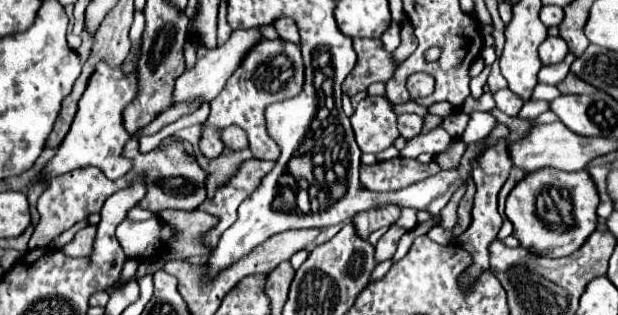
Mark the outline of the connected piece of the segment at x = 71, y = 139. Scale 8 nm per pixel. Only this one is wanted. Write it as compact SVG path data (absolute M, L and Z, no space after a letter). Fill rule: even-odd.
M99 63L93 77L89 79L89 85L83 97L79 99L77 117L69 133L65 135L63 143L59 145L55 155L49 159L45 169L35 177L35 181L51 181L53 177L59 177L59 175L65 175L69 171L89 167L89 165L101 167L101 171L109 179L123 177L131 169L131 161L123 159L121 153L123 153L125 143L131 139L131 135L123 127L121 111L127 107L131 99L135 99L135 95L137 95L137 73L123 75L119 67L111 69L109 65Z

